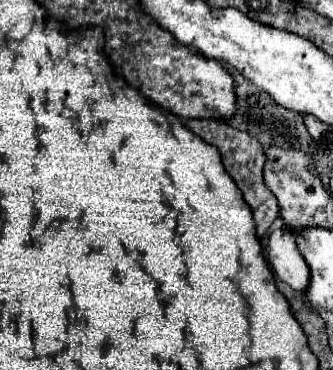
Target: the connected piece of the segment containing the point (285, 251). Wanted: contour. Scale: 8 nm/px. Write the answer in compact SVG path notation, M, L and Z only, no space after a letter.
M275 230L271 234L271 254L267 248L267 260L279 280L287 282L295 292L305 294L309 288L309 266L295 244L291 230Z

